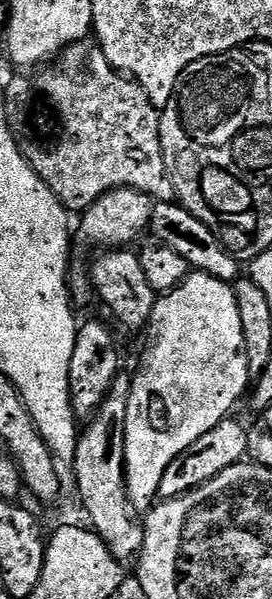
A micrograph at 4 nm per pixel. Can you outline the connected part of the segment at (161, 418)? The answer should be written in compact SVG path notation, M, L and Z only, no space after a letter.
M194 271L180 286L155 298L149 331L150 348L138 363L138 372L130 383L130 396L126 399L126 415L124 411L120 419L124 495L135 508L145 508L158 499L164 469L168 469L168 465L172 465L172 461L176 461L176 457L180 457L180 453L192 445L192 441L204 437L208 429L220 425L220 421L233 412L230 410L237 405L252 376L250 360L244 350L246 342L233 286L216 277Z

